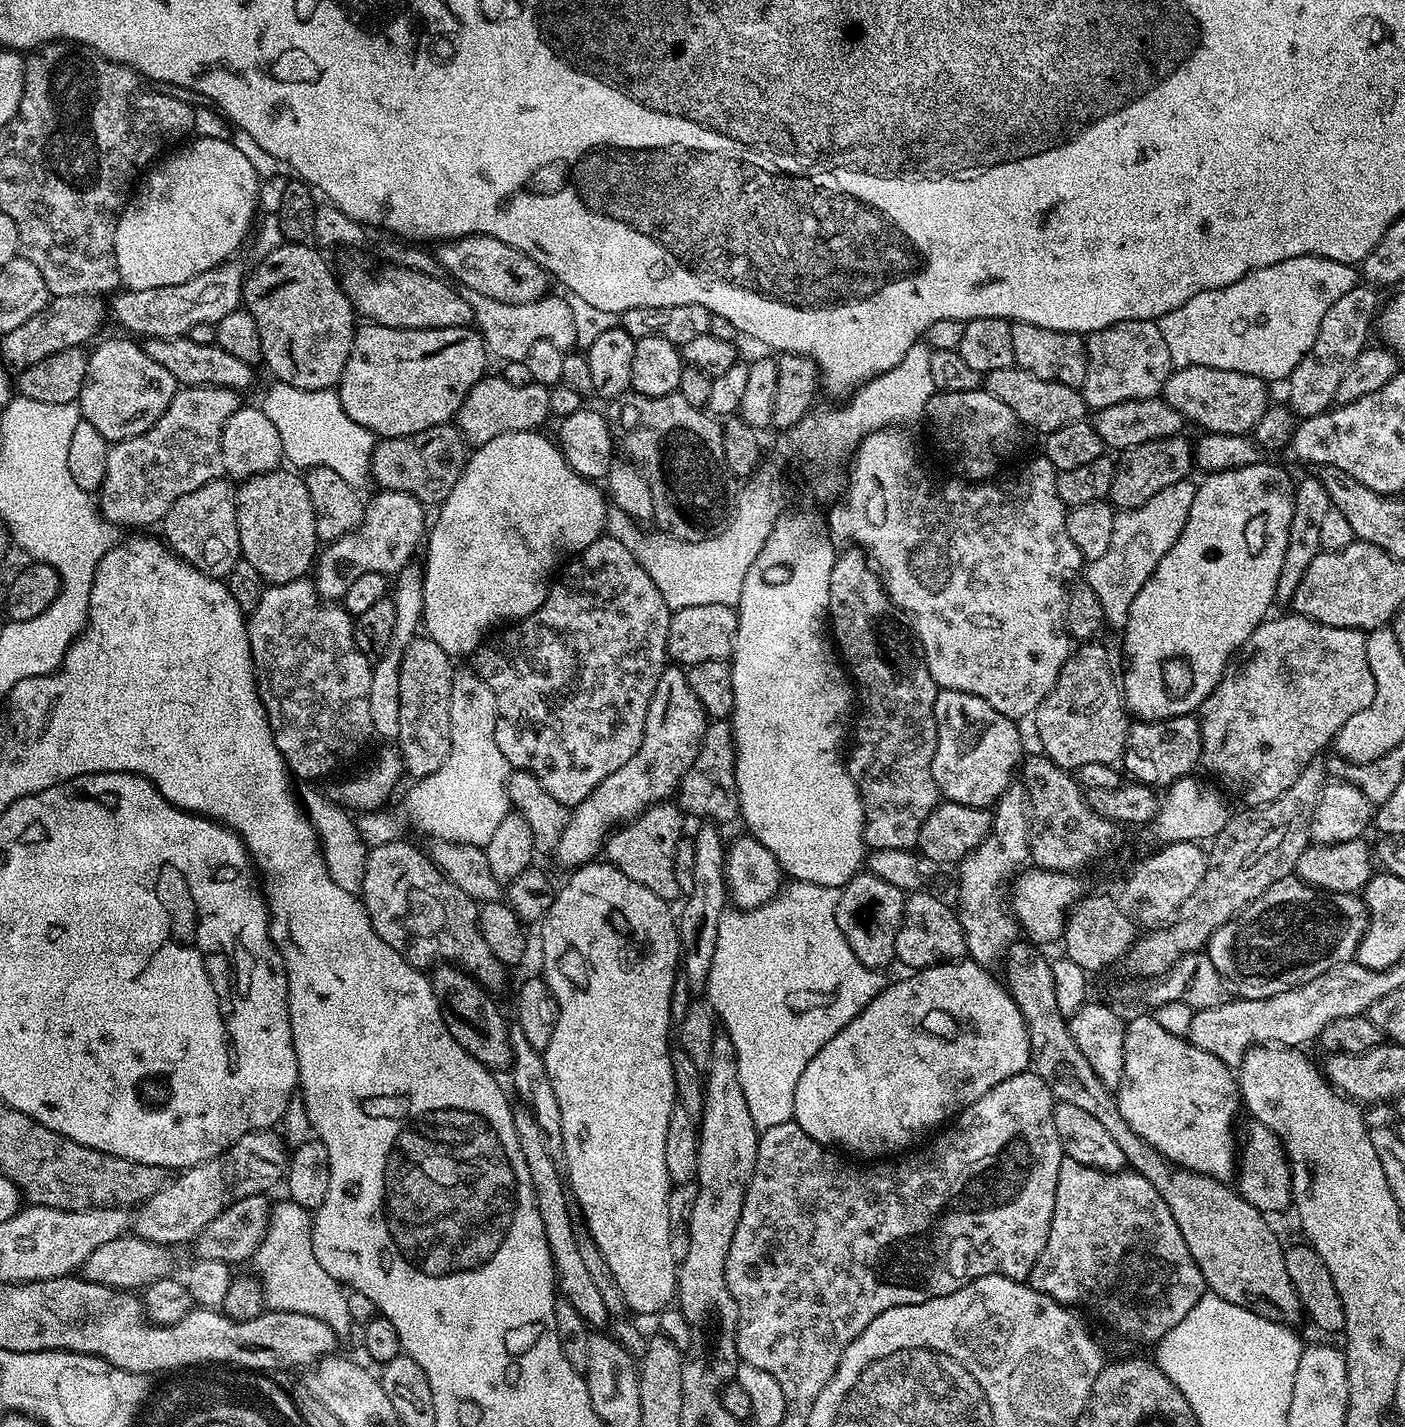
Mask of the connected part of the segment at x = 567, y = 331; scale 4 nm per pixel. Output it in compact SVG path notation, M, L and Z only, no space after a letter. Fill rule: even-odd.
M460 288L459 294L470 306L475 327L480 337L484 339L484 345L495 359L496 356L500 359L500 362L526 359L530 350L543 340L554 342L554 346L565 350L577 347L574 314L571 303L567 299L563 300L560 296L546 294L534 302L507 304L506 302L494 302L494 298L486 298L478 294L478 290L469 288Z

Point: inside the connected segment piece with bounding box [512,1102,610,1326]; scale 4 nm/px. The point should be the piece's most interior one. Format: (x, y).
(573, 1282)

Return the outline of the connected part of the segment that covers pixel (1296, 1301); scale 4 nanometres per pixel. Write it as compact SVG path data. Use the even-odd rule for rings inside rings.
M1020 938L1008 948L1008 953L1004 955L1002 961L1008 974L1007 987L1028 1024L1032 1047L1031 1071L1036 1072L1038 1078L1046 1082L1046 1086L1050 1086L1052 1095L1059 1103L1078 1106L1086 1110L1086 1114L1098 1118L1098 1122L1102 1122L1102 1127L1110 1133L1110 1138L1114 1138L1114 1143L1122 1150L1125 1165L1131 1171L1142 1174L1142 1178L1146 1178L1150 1186L1154 1186L1158 1194L1162 1194L1162 1202L1170 1206L1170 1214L1174 1214L1174 1222L1178 1222L1178 1230L1182 1230L1182 1238L1186 1238L1186 1246L1190 1246L1190 1254L1194 1254L1194 1262L1198 1262L1198 1270L1202 1270L1202 1278L1211 1295L1226 1302L1234 1302L1234 1306L1242 1306L1267 1320L1296 1326L1300 1316L1302 1320L1300 1299L1296 1297L1296 1291L1290 1282L1290 1274L1286 1274L1285 1245L1280 1245L1275 1230L1268 1225L1269 1217L1254 1206L1250 1206L1250 1202L1246 1202L1246 1198L1242 1198L1235 1187L1229 1186L1225 1181L1215 1180L1213 1176L1203 1176L1185 1168L1177 1168L1165 1156L1158 1154L1154 1146L1150 1146L1145 1140L1138 1138L1134 1130L1130 1130L1130 1122L1126 1122L1126 1118L1122 1118L1118 1110L1113 1089L1102 1086L1102 1078L1098 1078L1098 1074L1094 1074L1094 1066L1086 1062L1086 1054L1082 1054L1082 1050L1074 1046L1074 1038L1070 1038L1067 1019L1062 1014L1062 1010L1058 1010L1058 1001L1054 995L1052 960L1044 957L1040 952L1043 951L1037 945Z

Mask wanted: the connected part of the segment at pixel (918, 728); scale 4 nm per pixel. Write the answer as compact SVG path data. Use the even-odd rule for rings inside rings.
M856 546L849 547L847 550L849 552L841 551L839 555L837 555L834 566L830 570L830 598L828 599L827 615L827 619L830 621L830 632L834 637L835 647L842 657L843 663L850 669L851 679L858 689L858 716L860 712L860 721L858 721L857 724L855 721L854 724L854 732L856 728L856 741L854 741L853 744L851 741L850 751L846 756L846 770L850 774L850 778L854 782L854 786L858 790L860 801L862 802L865 845L872 850L878 848L882 850L902 850L903 848L912 850L920 843L922 826L926 822L926 818L930 818L930 814L942 800L938 786L932 777L934 750L938 746L938 730L936 729L936 715L934 714L934 702L936 701L938 689L934 678L930 674L930 670L926 666L909 617L905 616L904 611L890 599L888 591L884 589L884 581L880 579L877 569L870 563L869 557Z

